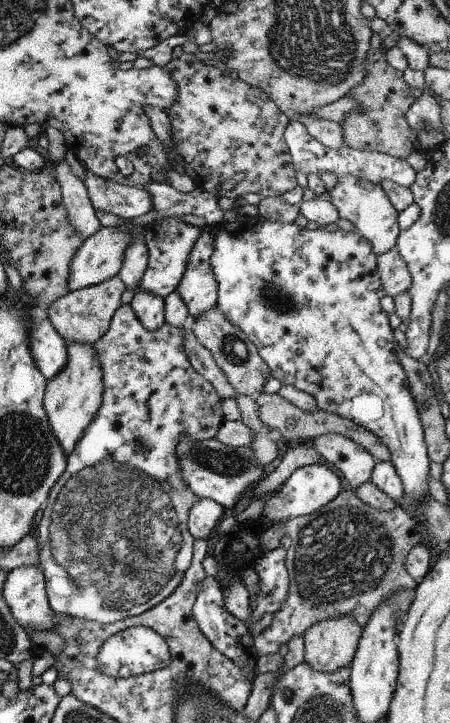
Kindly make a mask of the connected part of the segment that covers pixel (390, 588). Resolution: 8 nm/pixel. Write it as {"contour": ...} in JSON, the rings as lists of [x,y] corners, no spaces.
{"contour":[[[347,490],[345,492],[340,491],[334,500],[331,500],[331,502],[323,506],[318,512],[316,511],[309,515],[294,517],[293,519],[286,519],[281,526],[275,523],[272,526],[267,527],[263,531],[263,534],[259,536],[259,550],[261,550],[261,553],[278,548],[281,537],[287,537],[289,540],[284,563],[287,578],[289,580],[289,588],[287,588],[285,602],[283,602],[283,604],[279,606],[279,610],[273,614],[273,619],[269,622],[269,626],[267,626],[265,630],[261,630],[261,634],[257,634],[257,636],[252,638],[252,644],[256,655],[277,654],[281,644],[287,644],[293,636],[303,636],[305,630],[309,629],[313,624],[321,622],[321,620],[327,620],[327,618],[335,618],[335,616],[351,616],[351,618],[357,622],[358,626],[363,628],[363,626],[367,624],[371,612],[373,612],[379,604],[383,604],[391,594],[395,594],[395,592],[399,592],[399,590],[409,590],[413,592],[416,588],[416,583],[405,571],[404,563],[407,554],[409,554],[416,545],[419,545],[419,540],[421,540],[421,532],[419,532],[420,525],[420,520],[405,505],[403,505],[403,503],[397,503],[392,510],[382,512],[363,504],[363,502],[360,502],[355,497],[353,490]]]}

